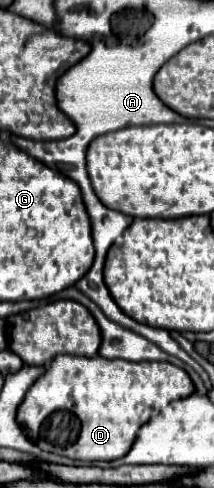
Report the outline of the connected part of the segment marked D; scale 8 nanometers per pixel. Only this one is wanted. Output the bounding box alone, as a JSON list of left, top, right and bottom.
[17,355,195,461]

